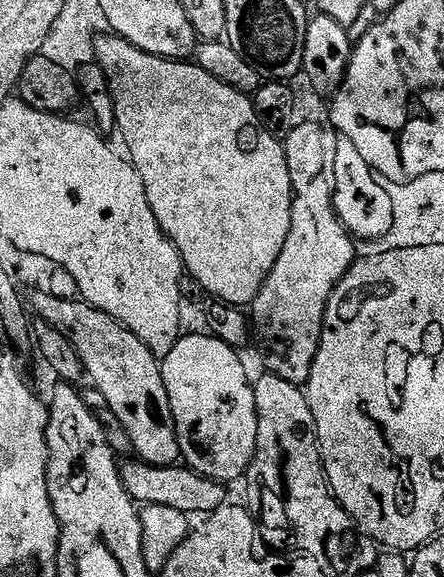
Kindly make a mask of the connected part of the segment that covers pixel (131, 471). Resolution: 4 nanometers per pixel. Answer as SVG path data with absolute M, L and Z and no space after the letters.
M142 460L126 462L120 467L124 488L137 504L143 506L168 506L177 508L177 512L188 516L206 516L214 514L222 506L228 505L228 487L224 483L214 481L196 473L190 467L176 464L174 466L151 466Z

